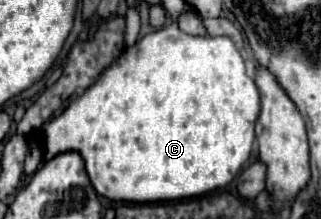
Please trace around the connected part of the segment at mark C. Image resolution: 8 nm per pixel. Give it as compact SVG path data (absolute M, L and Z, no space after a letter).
M176 23L162 27L158 31L152 31L144 35L136 45L126 49L120 59L112 63L110 69L106 69L100 79L88 87L80 97L76 97L70 107L58 115L56 119L48 121L44 125L44 137L46 137L46 159L64 153L64 151L78 151L82 153L86 161L86 173L94 185L94 189L114 201L134 201L134 203L150 203L150 201L174 201L174 199L186 199L186 197L196 197L204 195L208 191L226 187L242 169L242 165L248 161L252 143L254 143L254 121L258 119L258 109L260 109L260 95L256 89L256 83L252 77L246 73L244 59L236 45L230 41L230 37L211 37L206 31L206 37L194 37L186 35L178 29Z

